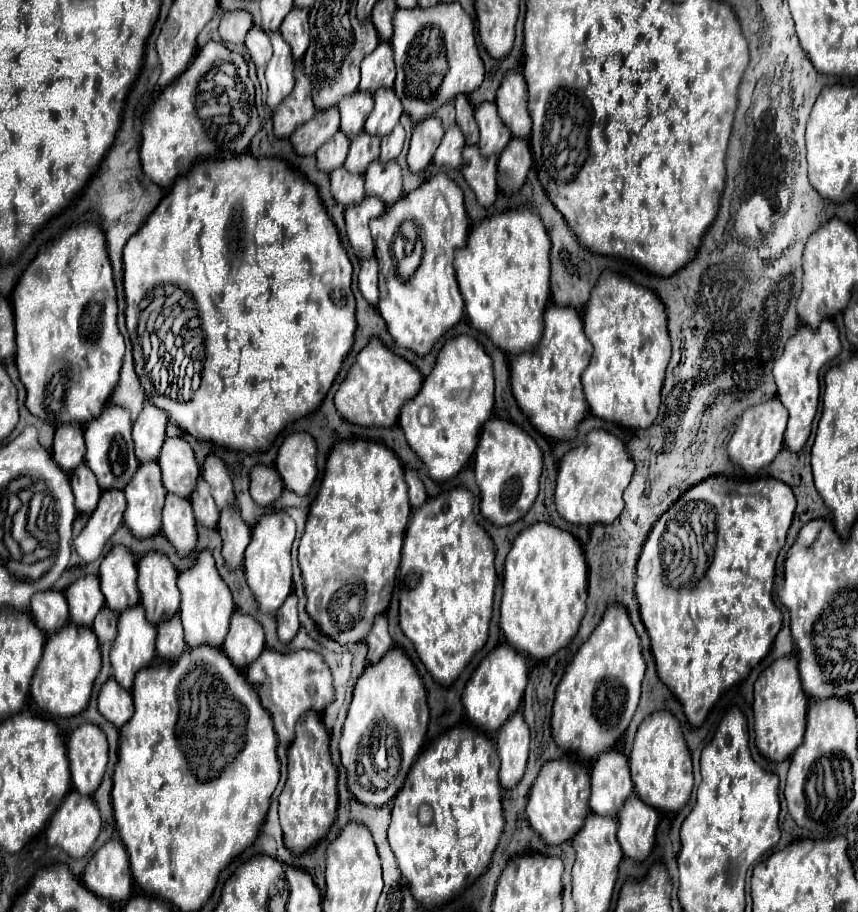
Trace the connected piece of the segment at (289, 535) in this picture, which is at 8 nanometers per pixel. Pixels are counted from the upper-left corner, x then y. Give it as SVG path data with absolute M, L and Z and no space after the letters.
M268 513L252 529L252 539L244 555L244 571L248 585L260 607L268 613L276 613L288 593L292 591L292 569L290 569L290 547L296 535L294 521L286 513Z

